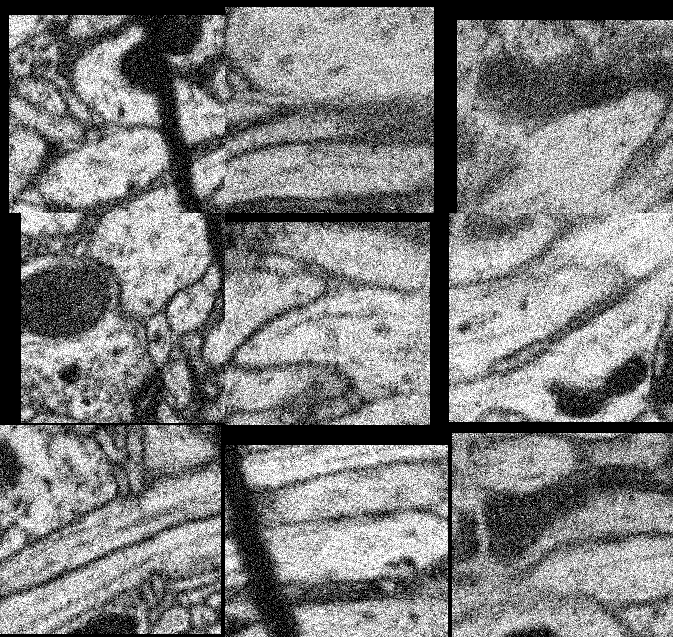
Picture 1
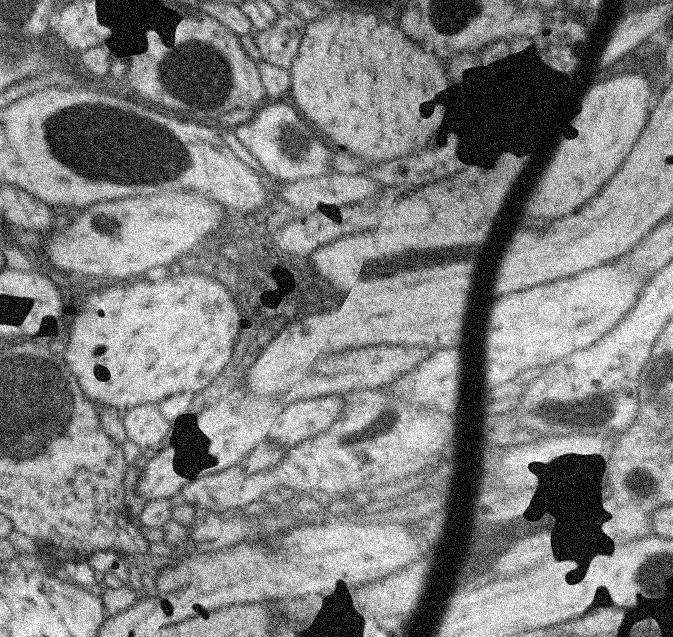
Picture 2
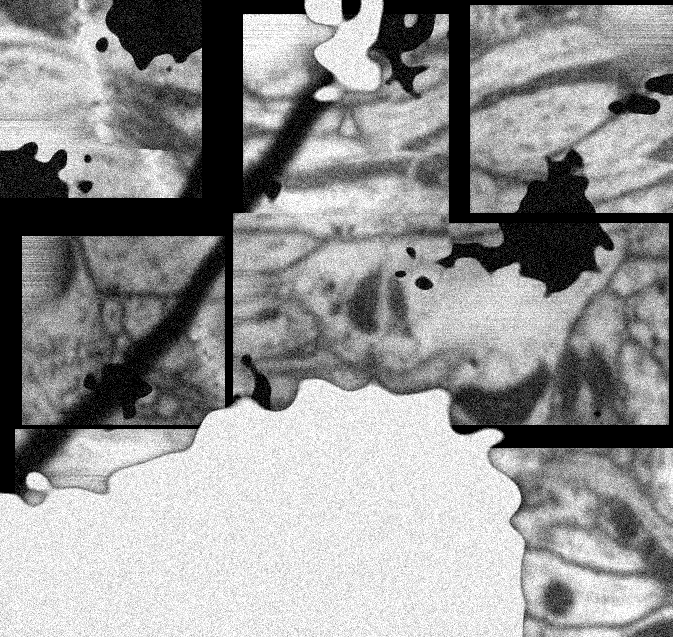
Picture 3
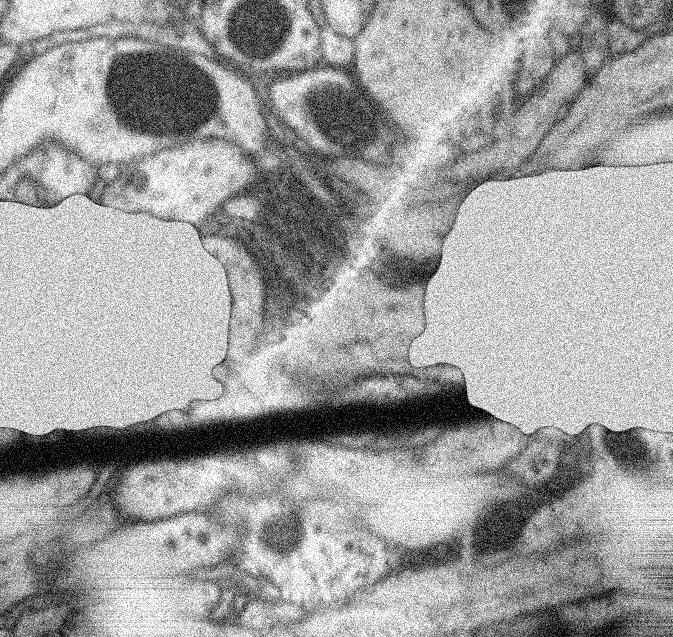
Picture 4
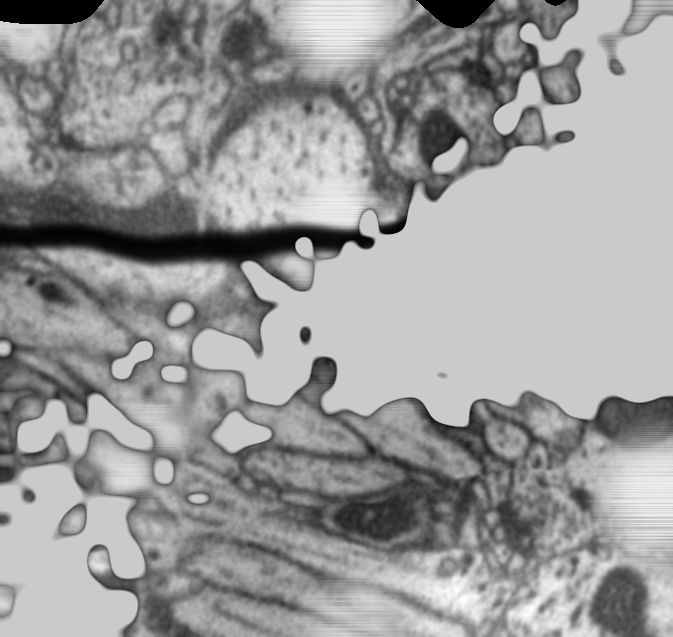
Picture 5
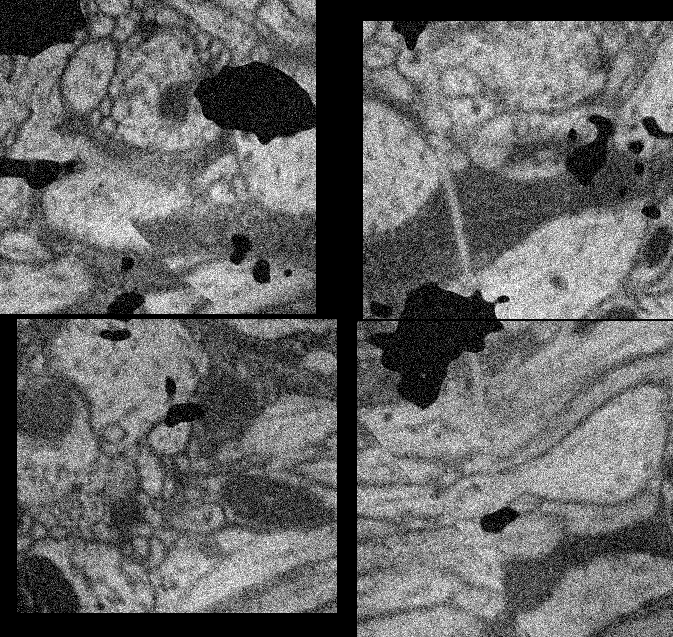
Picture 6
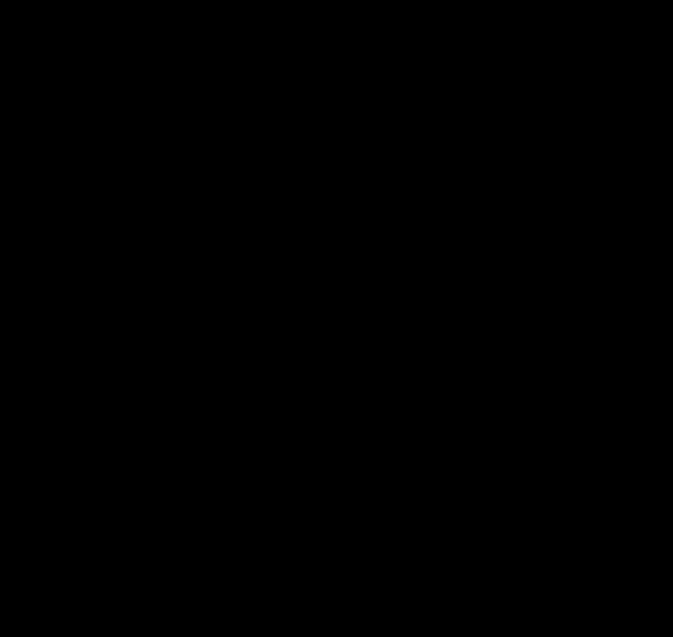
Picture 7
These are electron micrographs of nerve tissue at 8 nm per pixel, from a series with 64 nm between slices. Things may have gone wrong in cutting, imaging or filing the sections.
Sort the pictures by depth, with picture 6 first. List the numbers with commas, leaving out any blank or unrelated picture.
6, 5, 1, 3, 2, 4

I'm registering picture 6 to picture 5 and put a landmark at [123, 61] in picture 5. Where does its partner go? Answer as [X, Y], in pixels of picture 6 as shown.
[528, 25]

